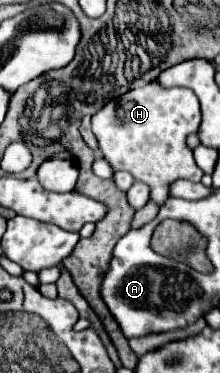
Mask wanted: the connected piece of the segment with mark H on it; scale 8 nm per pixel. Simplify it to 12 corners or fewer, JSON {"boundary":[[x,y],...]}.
{"boundary":[[156,81],[106,103],[92,131],[158,205],[202,179],[186,147],[194,91]]}

